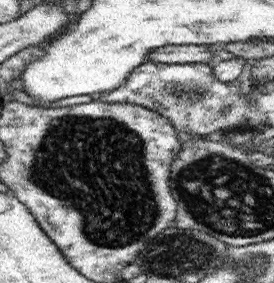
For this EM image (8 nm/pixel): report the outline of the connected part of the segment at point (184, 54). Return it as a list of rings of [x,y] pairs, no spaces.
[[[211,45],[165,46],[153,51],[153,53],[150,52],[149,60],[169,64],[213,64],[213,52],[209,47]]]

